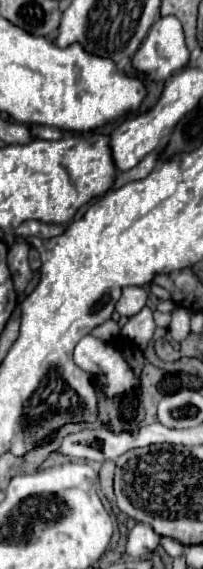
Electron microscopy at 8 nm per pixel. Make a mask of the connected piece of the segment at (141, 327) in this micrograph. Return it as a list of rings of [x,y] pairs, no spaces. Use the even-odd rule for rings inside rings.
[[[145,306],[139,314],[131,316],[131,318],[127,320],[127,324],[123,326],[121,332],[123,332],[127,338],[131,338],[141,350],[145,350],[147,344],[149,344],[149,340],[153,338],[153,332],[155,332],[155,322],[153,322],[151,310]]]

